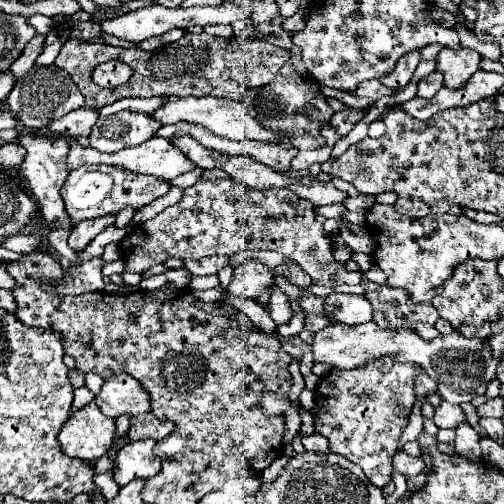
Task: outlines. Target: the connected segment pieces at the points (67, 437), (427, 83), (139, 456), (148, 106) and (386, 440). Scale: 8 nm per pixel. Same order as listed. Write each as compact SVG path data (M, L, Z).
M90 401L66 421L58 441L68 457L92 463L110 449L114 433L116 421L106 417L100 409L96 409L94 401Z
M430 73L428 77L424 77L420 83L418 83L418 97L422 97L422 99L428 99L428 97L432 97L440 87L444 85L444 81L442 81L442 77L440 77L440 73Z
M154 439L128 441L116 455L114 481L124 487L132 479L150 479L160 471L160 459L154 455Z
M124 97L124 99L118 99L110 105L104 105L98 109L98 115L100 117L106 117L106 115L112 115L116 111L122 111L122 109L128 109L128 111L138 111L138 113L146 113L146 115L154 115L156 109L160 109L164 105L166 97L150 97L150 99L134 99L134 97Z
M384 355L352 371L332 369L322 375L316 385L316 405L310 411L314 417L314 429L328 439L332 453L358 463L376 487L390 483L392 457L416 401L414 377L420 371L422 367L416 363L398 363L396 357Z

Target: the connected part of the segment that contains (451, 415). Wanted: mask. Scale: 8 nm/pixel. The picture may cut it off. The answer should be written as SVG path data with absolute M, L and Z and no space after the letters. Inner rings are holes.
M442 401L434 413L434 423L440 429L456 429L460 423L466 423L466 417L464 417L460 405L452 405L452 403Z

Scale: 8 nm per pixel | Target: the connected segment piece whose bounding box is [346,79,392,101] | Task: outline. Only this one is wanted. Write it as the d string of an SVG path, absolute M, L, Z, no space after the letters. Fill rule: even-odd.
M372 79L372 81L362 81L362 83L358 85L358 89L346 91L346 93L354 95L354 97L358 97L358 99L372 99L372 101L376 101L376 99L380 99L380 97L384 97L384 95L392 95L392 89L388 89L388 87L384 87L380 81Z

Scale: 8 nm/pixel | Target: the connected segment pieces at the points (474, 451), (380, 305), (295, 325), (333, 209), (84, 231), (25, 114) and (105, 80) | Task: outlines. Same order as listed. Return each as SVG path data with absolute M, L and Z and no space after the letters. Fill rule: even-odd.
M460 425L456 429L456 439L454 439L454 451L470 461L482 461L482 451L480 451L480 437L470 425Z
M365 277L362 278L361 285L366 287L364 297L372 303L374 307L372 319L380 328L394 330L411 328L418 321L434 325L440 319L432 303L422 303L422 305L412 303L410 297L406 297L406 293L400 289L388 285L382 287Z
M292 300L290 305L294 310L294 315L287 324L277 326L276 333L280 334L284 339L298 336L304 328L305 314L300 310L299 301Z
M344 204L314 207L314 213L316 215L322 215L326 219L338 218L340 217L340 215L342 216L342 213L344 213L344 211L346 211L346 207L344 206Z
M114 215L112 217L100 217L100 219L88 219L88 221L80 221L76 223L76 229L70 233L70 239L68 239L68 245L70 249L74 251L84 251L90 241L102 231L106 229L108 225L114 223Z
M50 65L50 67L32 67L22 79L18 79L6 99L6 105L22 127L40 129L46 127L50 119L60 119L66 113L84 107L84 97L76 87L76 83L68 77L68 73L64 73L56 65Z
M110 59L106 63L100 63L94 67L92 71L92 81L100 87L122 87L130 81L132 77L132 69L128 69L128 65L120 59Z

